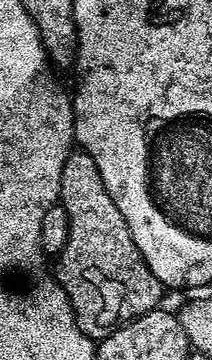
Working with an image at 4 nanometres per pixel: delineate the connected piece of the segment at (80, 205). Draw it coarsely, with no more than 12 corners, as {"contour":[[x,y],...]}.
{"contour":[[90,157],[62,165],[54,274],[99,341],[161,306]]}

